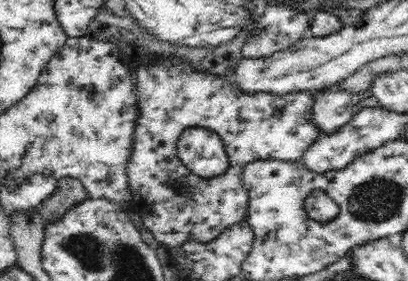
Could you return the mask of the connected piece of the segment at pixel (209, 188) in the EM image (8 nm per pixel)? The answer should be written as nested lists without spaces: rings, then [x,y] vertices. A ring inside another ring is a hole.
[[[177,59],[139,68],[137,75],[139,117],[133,131],[133,153],[127,170],[133,207],[141,213],[144,225],[161,244],[179,247],[189,242],[207,244],[217,240],[226,229],[246,219],[249,194],[242,182],[245,165],[259,160],[299,162],[307,148],[324,136],[315,122],[317,99],[309,90],[282,96],[266,93],[245,95],[233,91],[225,80],[197,72]],[[190,128],[206,128],[221,137],[231,161],[225,175],[207,180],[185,168],[178,156],[178,143],[181,135]]]

